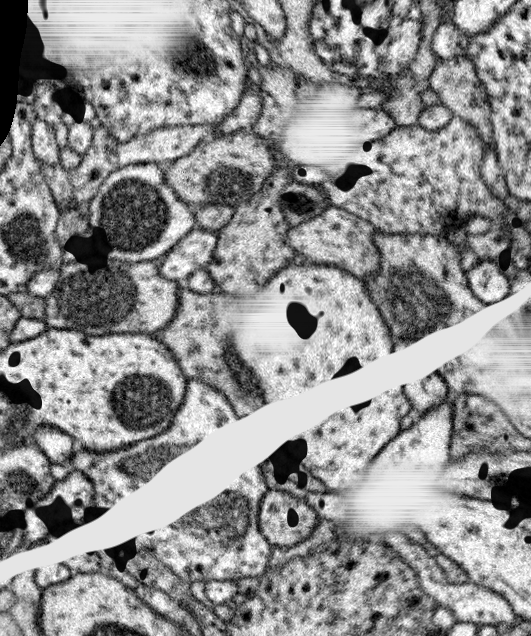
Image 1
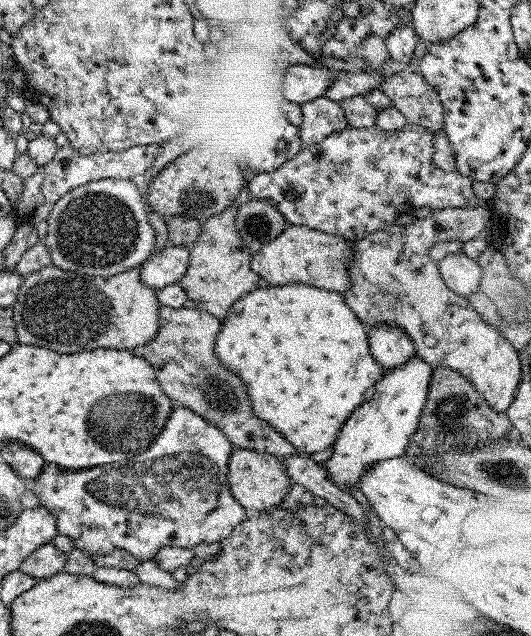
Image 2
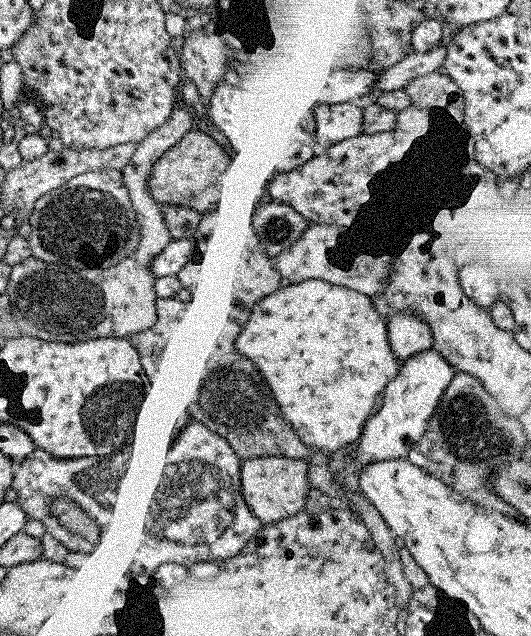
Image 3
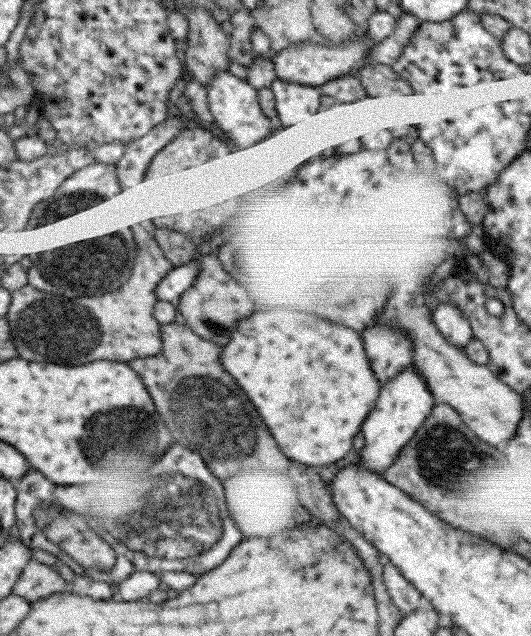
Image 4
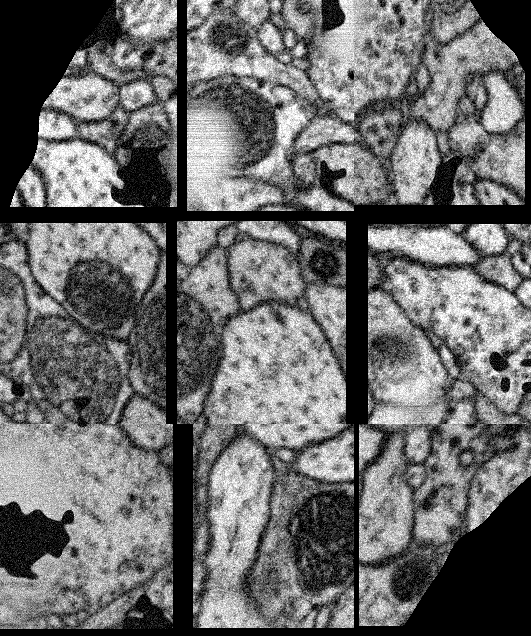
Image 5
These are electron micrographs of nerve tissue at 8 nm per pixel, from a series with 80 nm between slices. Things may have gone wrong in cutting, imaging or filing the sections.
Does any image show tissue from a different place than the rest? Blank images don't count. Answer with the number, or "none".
none

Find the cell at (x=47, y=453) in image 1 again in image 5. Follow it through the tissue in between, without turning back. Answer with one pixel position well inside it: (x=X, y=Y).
(x=27, y=179)

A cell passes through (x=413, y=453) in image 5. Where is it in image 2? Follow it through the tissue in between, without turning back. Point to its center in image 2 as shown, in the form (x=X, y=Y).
(x=462, y=273)

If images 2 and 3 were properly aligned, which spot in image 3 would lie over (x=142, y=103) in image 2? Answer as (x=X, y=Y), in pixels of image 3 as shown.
(x=124, y=102)

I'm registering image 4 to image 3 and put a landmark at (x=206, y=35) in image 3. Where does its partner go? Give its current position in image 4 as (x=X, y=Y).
(x=216, y=37)

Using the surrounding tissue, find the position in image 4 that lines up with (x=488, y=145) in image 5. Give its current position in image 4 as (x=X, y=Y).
(x=261, y=24)

